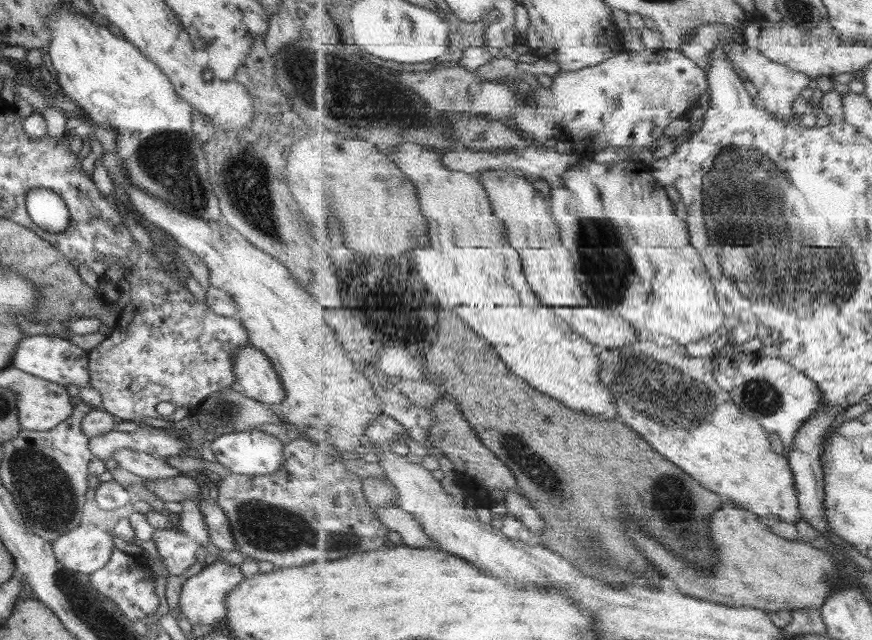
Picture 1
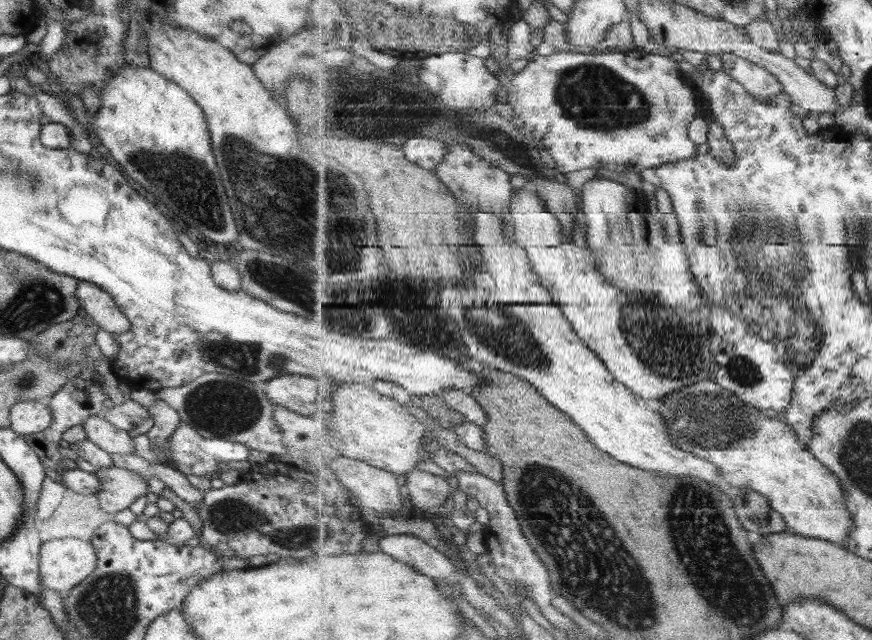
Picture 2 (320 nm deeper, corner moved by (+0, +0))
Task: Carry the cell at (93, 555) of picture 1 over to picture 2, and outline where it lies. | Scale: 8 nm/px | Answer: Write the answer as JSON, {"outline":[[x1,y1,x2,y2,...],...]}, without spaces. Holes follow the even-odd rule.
{"outline":[[66,537,41,544,38,578,46,589,67,596,95,568,95,551,89,541]]}

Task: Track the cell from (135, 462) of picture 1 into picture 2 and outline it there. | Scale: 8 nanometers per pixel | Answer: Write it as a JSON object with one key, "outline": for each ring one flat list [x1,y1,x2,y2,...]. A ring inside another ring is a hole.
{"outline":[[100,414,88,416,81,425,86,440,92,442,107,454,134,452,132,437,127,435,127,431,113,426]]}

